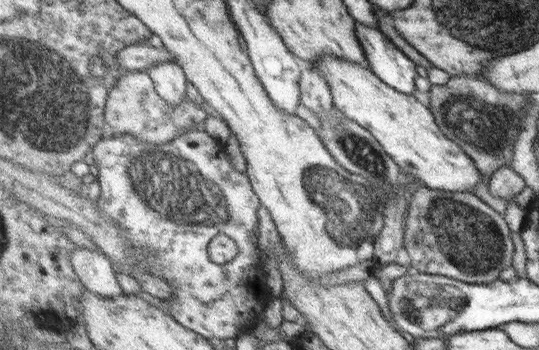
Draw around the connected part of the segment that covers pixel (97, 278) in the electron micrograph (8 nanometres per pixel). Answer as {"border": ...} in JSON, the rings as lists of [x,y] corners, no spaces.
{"border":[[[78,247],[71,256],[71,263],[86,288],[107,299],[125,294],[117,279],[114,264],[105,253]]]}

